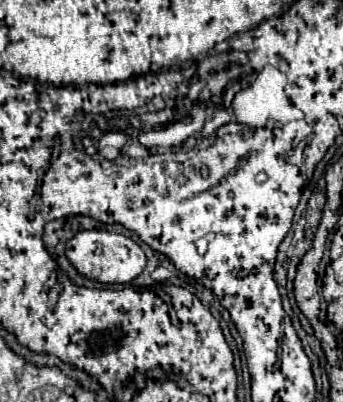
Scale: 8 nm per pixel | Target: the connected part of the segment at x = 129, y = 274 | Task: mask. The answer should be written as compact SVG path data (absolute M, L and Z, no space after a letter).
M79 231L73 235L65 245L65 255L71 261L71 265L79 271L79 275L101 281L101 283L131 283L143 269L145 269L145 253L143 249L129 237L109 231Z

